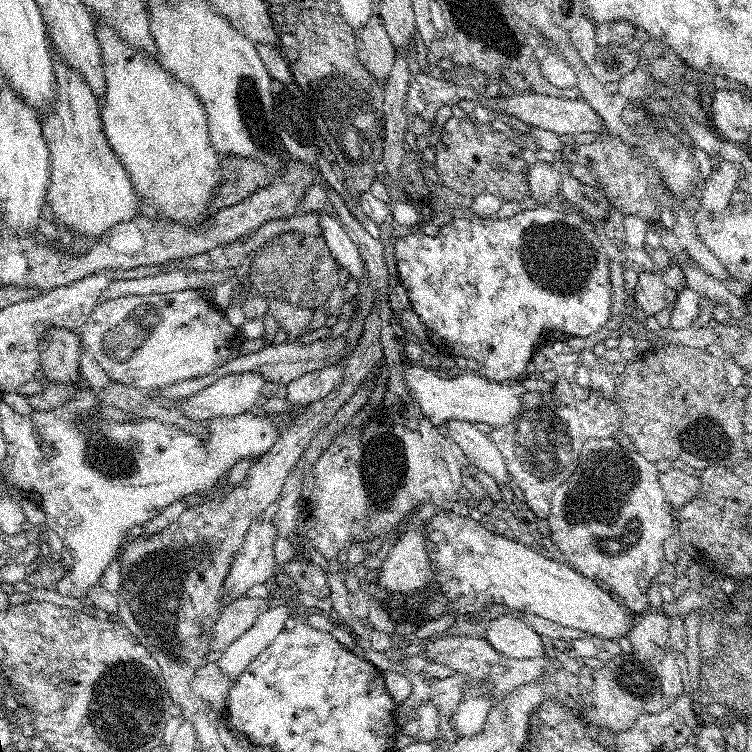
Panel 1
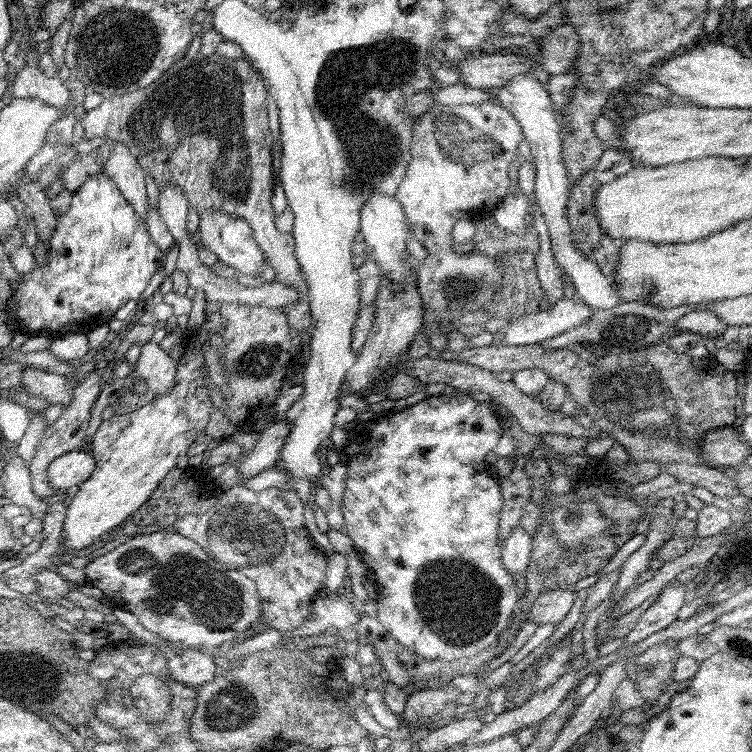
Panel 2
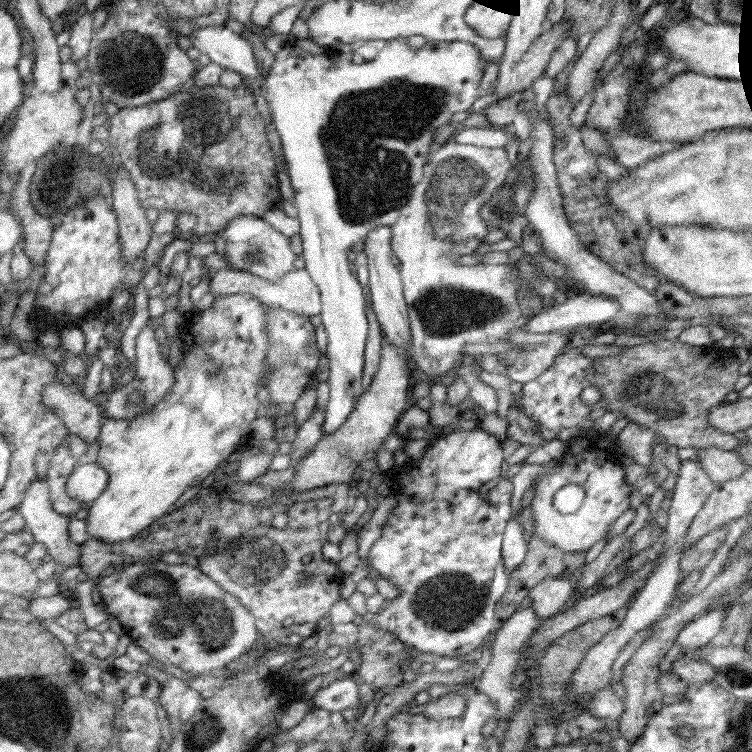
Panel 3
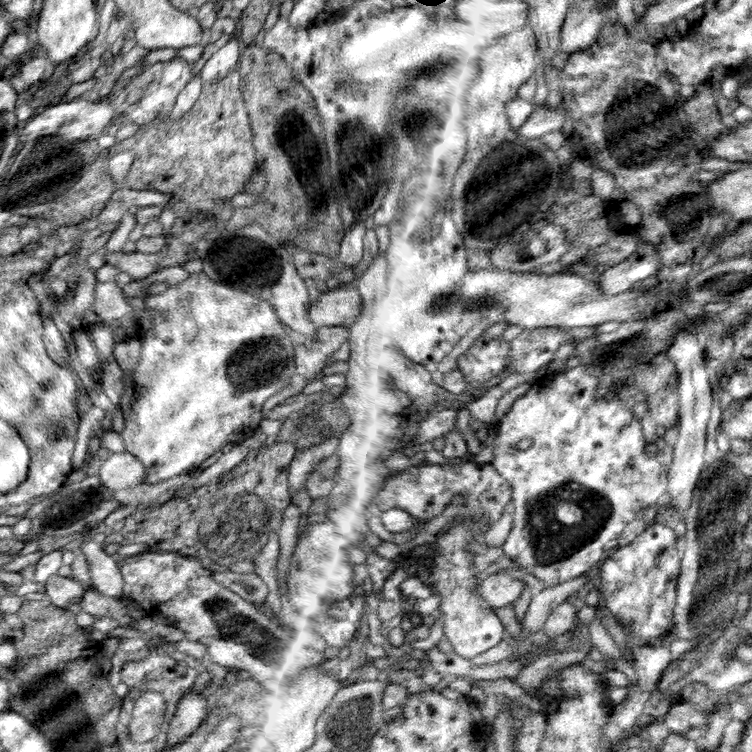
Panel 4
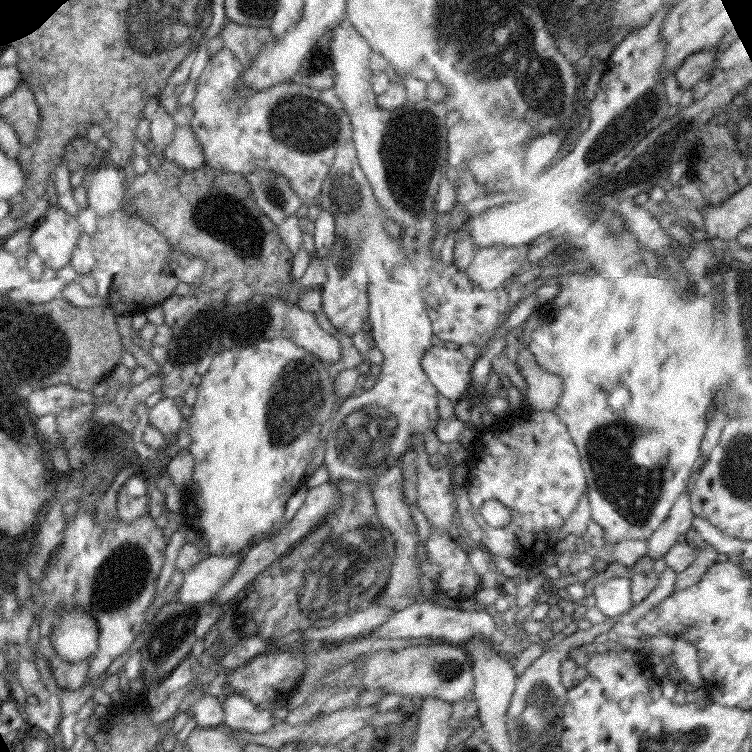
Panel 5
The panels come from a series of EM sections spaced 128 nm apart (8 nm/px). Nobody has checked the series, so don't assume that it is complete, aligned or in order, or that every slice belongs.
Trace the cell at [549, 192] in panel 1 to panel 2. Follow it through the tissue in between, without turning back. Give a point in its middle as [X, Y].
[551, 607]

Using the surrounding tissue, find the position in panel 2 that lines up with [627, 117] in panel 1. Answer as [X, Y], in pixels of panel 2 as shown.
[594, 678]

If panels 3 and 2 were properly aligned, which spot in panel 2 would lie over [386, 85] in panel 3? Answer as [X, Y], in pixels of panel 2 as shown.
[381, 37]

